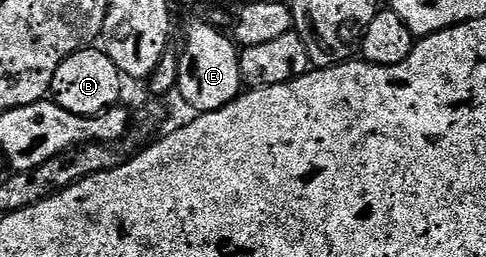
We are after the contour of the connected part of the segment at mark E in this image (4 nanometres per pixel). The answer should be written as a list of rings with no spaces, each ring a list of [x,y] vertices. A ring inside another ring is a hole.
[[[203,21],[187,29],[187,46],[184,47],[183,57],[179,61],[177,93],[195,108],[196,114],[212,113],[225,107],[240,96],[244,88],[239,66],[240,50],[228,34],[227,37],[221,30],[214,29]]]

